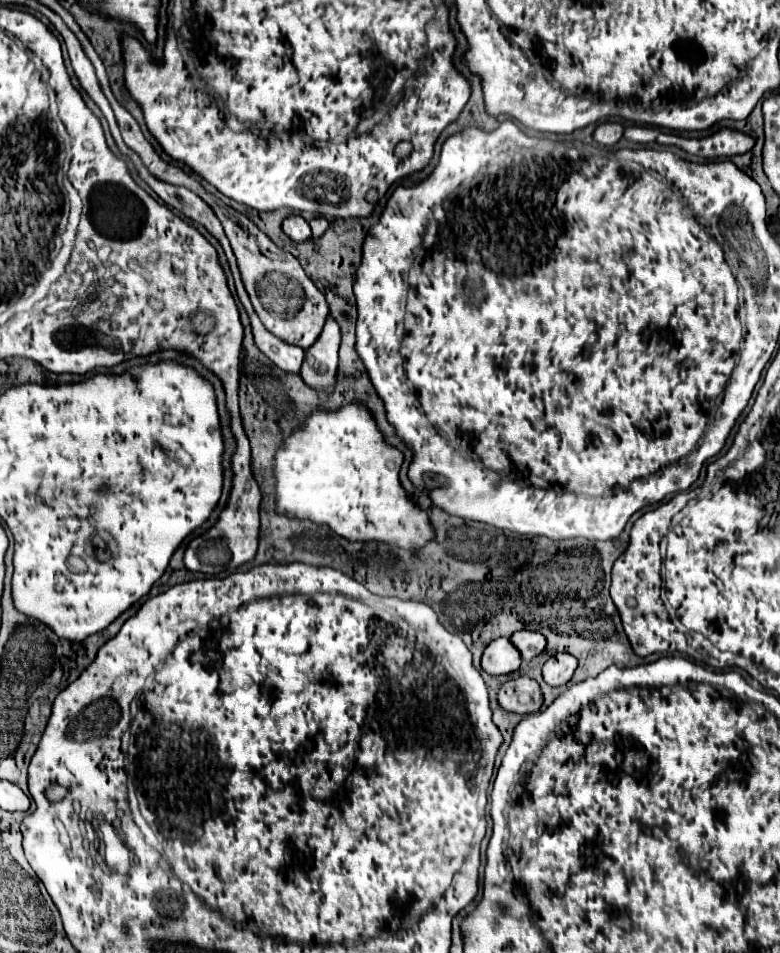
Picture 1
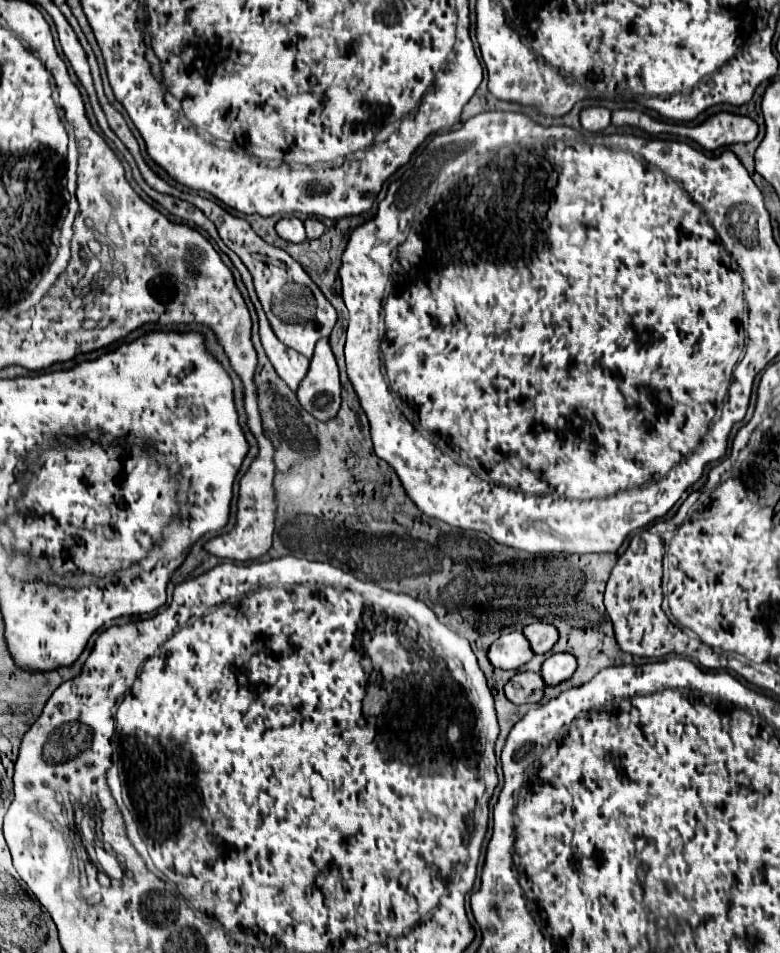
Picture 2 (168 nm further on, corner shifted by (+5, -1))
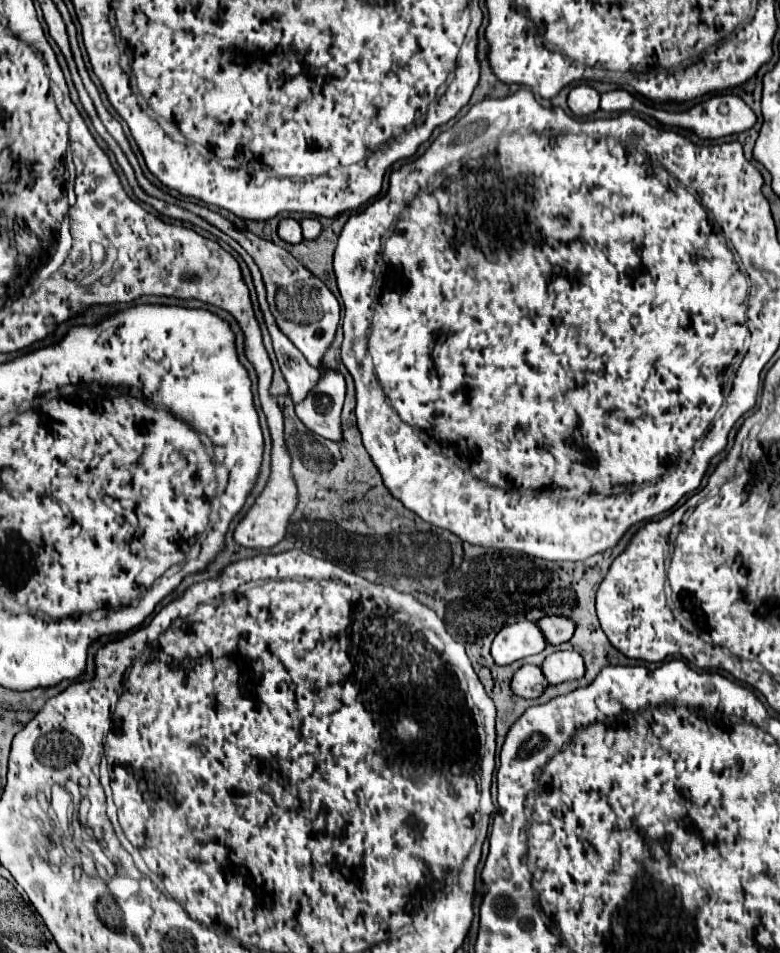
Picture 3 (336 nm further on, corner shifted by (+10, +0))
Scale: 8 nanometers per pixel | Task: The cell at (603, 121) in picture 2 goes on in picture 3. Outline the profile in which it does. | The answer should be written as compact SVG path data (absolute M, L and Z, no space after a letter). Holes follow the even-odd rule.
M588 85L574 87L568 95L568 107L576 117L588 117L600 109L600 95Z

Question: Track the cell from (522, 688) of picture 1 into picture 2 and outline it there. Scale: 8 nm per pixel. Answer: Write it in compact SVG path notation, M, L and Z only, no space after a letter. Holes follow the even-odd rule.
M517 672L507 684L505 694L513 704L539 702L543 698L545 682L539 672Z

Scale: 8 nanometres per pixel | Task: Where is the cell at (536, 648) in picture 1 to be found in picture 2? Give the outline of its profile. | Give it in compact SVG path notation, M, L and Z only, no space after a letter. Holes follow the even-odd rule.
M543 622L529 624L523 630L523 634L527 636L535 654L547 654L559 640L559 630L553 624L543 624Z

